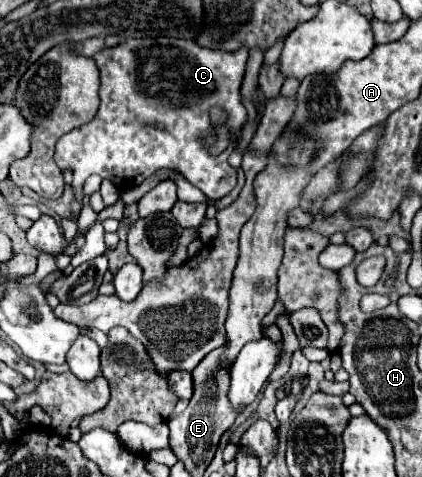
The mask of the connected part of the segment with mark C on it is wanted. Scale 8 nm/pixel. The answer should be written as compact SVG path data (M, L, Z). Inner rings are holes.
M169 37L125 39L123 43L115 47L95 53L93 61L101 73L99 111L91 123L63 135L55 149L55 163L63 171L73 173L71 187L73 187L75 202L71 204L72 209L80 209L83 205L83 181L89 175L101 175L103 179L109 179L111 183L115 183L115 179L131 181L133 185L133 181L147 179L159 169L173 169L181 173L189 183L199 187L211 201L225 197L237 183L237 171L227 163L227 157L231 155L235 147L235 141L225 153L221 153L219 157L211 157L207 145L201 141L201 135L207 135L207 139L213 141L209 109L217 105L229 113L227 127L231 129L231 133L235 137L241 135L241 127L247 119L247 111L241 105L239 87L245 73L247 53L249 53L247 45L239 47L233 53L227 53L227 51L213 51L207 47L199 47L187 39L169 39ZM157 123L161 123L165 129L163 131L157 129L155 127Z

